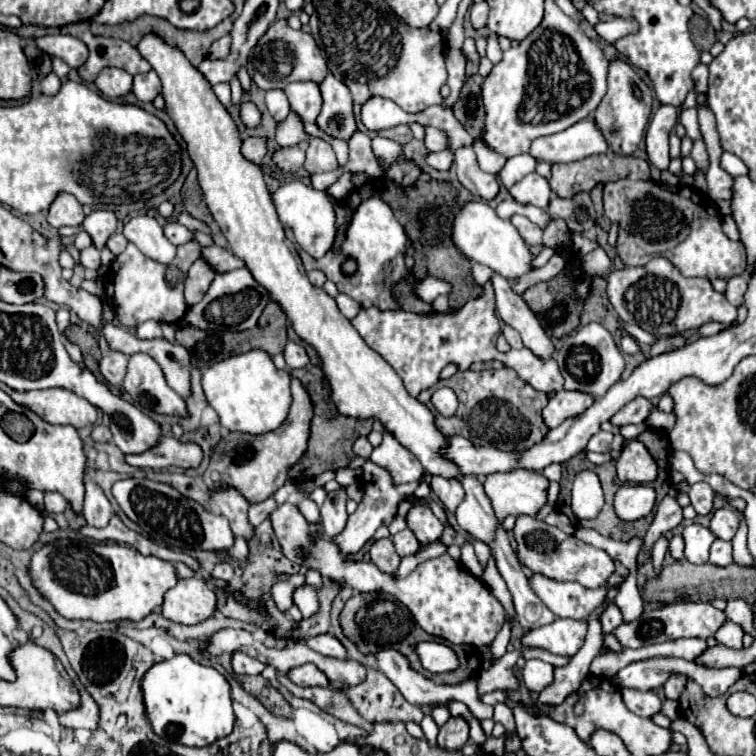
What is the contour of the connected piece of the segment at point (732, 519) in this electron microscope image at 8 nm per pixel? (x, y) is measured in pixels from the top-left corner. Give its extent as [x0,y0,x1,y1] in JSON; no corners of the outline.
[710,507,738,539]

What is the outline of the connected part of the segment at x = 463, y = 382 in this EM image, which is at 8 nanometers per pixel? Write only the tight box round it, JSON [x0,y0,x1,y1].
[418,367,548,451]

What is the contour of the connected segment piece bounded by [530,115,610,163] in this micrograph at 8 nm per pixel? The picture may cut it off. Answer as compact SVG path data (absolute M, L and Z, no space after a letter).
M590 115L560 133L534 139L530 155L538 161L570 163L608 151L608 141L600 135L600 127L596 127L596 121Z

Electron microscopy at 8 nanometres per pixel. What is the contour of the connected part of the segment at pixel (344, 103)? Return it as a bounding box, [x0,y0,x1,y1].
[316,73,356,141]

